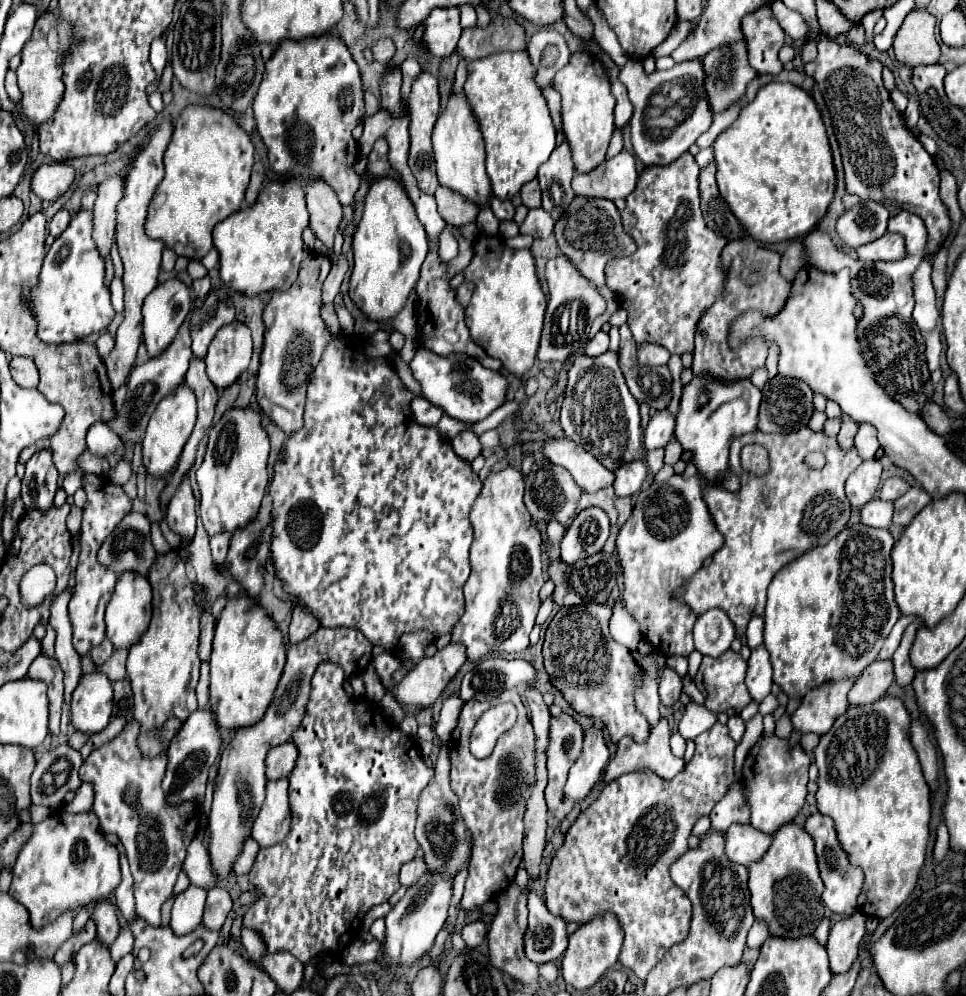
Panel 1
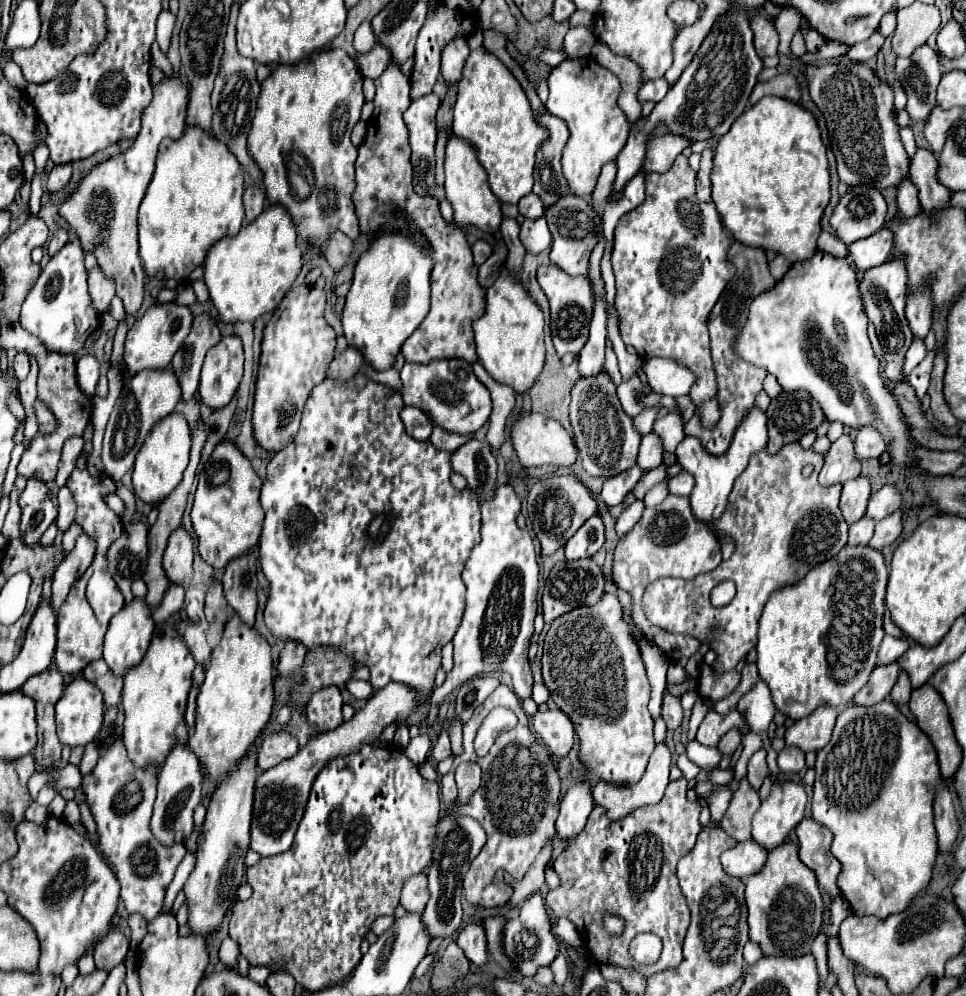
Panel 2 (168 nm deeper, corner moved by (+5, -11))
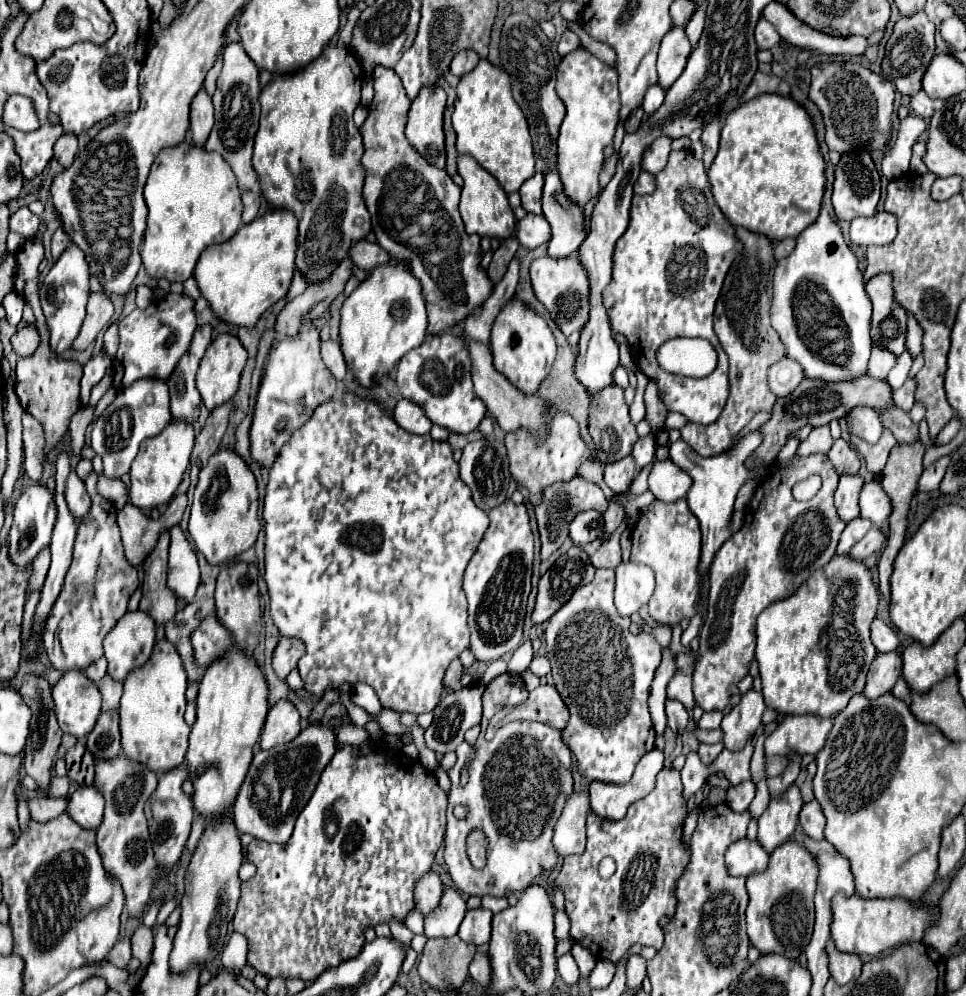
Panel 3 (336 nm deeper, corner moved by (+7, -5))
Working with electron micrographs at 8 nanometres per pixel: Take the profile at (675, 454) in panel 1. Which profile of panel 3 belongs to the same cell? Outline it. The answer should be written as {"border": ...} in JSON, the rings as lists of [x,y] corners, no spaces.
{"border":[[[610,501],[610,507],[604,513],[604,531],[602,531],[600,539],[606,539],[608,535],[612,535],[620,527],[622,521],[624,521],[624,507],[618,505],[616,501]]]}

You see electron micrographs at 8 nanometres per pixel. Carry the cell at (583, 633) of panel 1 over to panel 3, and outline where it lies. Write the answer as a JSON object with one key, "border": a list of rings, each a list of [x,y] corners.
{"border":[[[596,569],[596,579],[580,589],[564,603],[550,619],[546,627],[546,657],[552,665],[554,685],[560,691],[566,707],[570,709],[570,721],[562,731],[564,741],[570,745],[578,761],[578,771],[590,781],[628,783],[636,763],[644,753],[654,747],[656,733],[648,713],[648,695],[654,673],[660,665],[662,647],[650,633],[632,633],[630,617],[620,617],[614,605],[614,569]]]}

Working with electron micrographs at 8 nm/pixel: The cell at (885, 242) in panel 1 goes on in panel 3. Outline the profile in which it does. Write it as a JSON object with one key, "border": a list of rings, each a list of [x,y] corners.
{"border":[[[878,211],[872,217],[856,217],[850,223],[850,239],[856,245],[886,245],[896,237],[896,217]]]}

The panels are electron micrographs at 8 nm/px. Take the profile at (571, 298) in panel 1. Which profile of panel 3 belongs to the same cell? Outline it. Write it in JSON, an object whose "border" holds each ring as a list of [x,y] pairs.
{"border":[[[578,255],[566,257],[566,259],[534,259],[530,265],[530,279],[536,299],[550,311],[550,317],[554,323],[562,329],[566,337],[570,337],[572,331],[582,329],[588,321],[588,277],[584,267],[580,265]]]}

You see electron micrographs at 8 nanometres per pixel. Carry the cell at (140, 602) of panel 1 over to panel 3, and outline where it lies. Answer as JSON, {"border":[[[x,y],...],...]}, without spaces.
{"border":[[[128,611],[104,639],[104,657],[108,661],[108,675],[114,681],[124,681],[132,669],[142,667],[152,655],[154,637],[156,637],[156,625],[152,617],[148,617],[142,611],[134,611],[134,613]]]}

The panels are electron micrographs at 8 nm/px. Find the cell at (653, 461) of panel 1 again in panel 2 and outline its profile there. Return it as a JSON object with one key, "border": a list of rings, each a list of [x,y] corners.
{"border":[[[672,397],[662,399],[662,407],[666,411],[664,419],[656,419],[654,423],[654,433],[658,433],[664,439],[664,450],[674,453],[678,443],[684,439],[684,417],[678,407],[678,403]]]}

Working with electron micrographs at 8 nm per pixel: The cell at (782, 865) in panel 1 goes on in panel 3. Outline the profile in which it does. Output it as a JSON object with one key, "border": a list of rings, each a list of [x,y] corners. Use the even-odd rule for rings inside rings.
{"border":[[[786,841],[770,855],[770,865],[764,873],[752,873],[746,881],[750,903],[746,909],[750,943],[762,953],[778,953],[798,959],[814,929],[814,891],[816,891],[818,865],[810,851]],[[786,927],[786,929],[784,929]]]}

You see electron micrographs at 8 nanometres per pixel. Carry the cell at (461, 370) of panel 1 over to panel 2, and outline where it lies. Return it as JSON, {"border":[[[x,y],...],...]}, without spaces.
{"border":[[[462,359],[432,361],[428,365],[404,363],[400,371],[402,399],[406,405],[420,407],[446,431],[466,435],[476,433],[492,413],[492,401],[488,389],[476,379],[472,365]]]}

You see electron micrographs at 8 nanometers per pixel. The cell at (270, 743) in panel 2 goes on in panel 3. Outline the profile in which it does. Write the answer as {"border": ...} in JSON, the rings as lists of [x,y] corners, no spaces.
{"border":[[[280,699],[268,711],[268,717],[262,729],[260,749],[270,749],[280,743],[288,743],[300,731],[302,731],[302,725],[300,725],[298,709],[288,699]]]}

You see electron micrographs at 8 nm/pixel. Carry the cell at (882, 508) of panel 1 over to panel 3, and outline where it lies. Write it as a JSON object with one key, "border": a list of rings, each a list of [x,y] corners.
{"border":[[[862,517],[850,521],[850,523],[846,525],[842,537],[840,537],[840,543],[838,543],[838,555],[848,553],[848,551],[852,549],[852,545],[856,545],[856,541],[860,541],[860,539],[864,537],[864,533],[868,533],[870,525],[872,525],[872,523],[870,523],[868,519],[862,519]]]}

